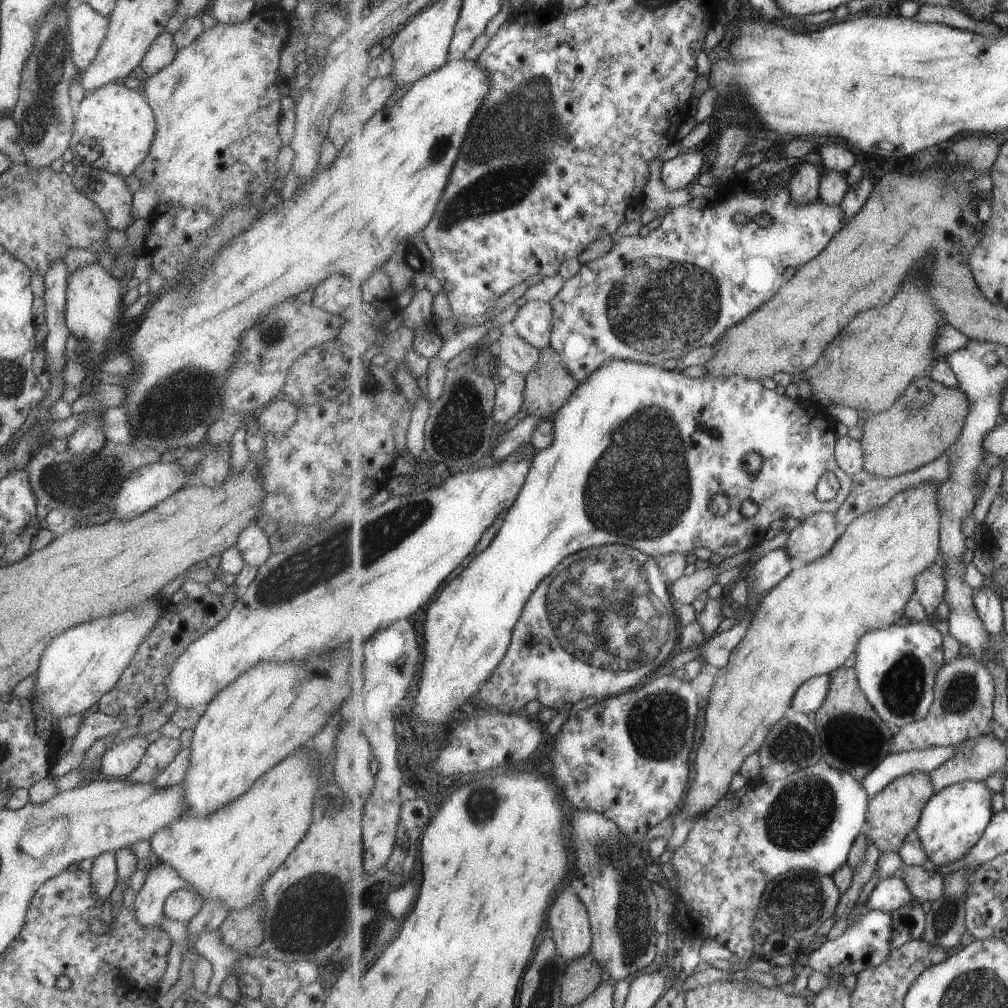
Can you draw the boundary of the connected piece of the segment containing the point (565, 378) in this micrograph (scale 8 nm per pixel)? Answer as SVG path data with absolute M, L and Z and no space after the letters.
M551 346L542 348L540 361L526 376L526 392L522 410L529 415L555 414L563 408L578 387L578 380L570 373L566 364L559 358L560 354Z

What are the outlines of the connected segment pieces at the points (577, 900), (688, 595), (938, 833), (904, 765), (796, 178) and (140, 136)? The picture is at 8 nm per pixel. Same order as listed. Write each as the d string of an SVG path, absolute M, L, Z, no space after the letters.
M571 888L551 908L549 930L562 955L571 962L590 952L593 932L590 914L583 899Z
M710 567L697 569L692 575L683 575L672 583L672 596L681 606L691 605L715 582L717 582L717 573L713 572Z
M961 781L936 792L930 798L916 828L928 856L925 866L930 871L949 867L970 854L994 818L994 794L995 792L985 786L984 781Z
M950 746L891 752L874 771L862 780L862 785L872 798L884 791L893 780L907 773L932 773L936 768L951 760L957 749L958 746Z
M803 163L795 169L789 180L796 203L810 203L820 198L821 170L815 164Z
M111 81L85 92L82 100L74 105L73 113L68 148L75 163L83 163L121 178L129 176L141 164L155 136L156 122L146 98L140 89L127 89L123 82Z

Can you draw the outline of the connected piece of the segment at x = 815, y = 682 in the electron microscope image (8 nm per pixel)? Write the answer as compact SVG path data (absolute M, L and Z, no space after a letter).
M832 674L811 677L795 695L791 711L805 714L817 713L827 700L831 679Z

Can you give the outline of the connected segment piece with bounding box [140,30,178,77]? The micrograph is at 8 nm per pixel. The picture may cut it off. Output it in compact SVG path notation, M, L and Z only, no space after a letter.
M163 31L150 44L140 62L143 76L149 76L165 68L175 58L178 48L173 42L172 33Z

